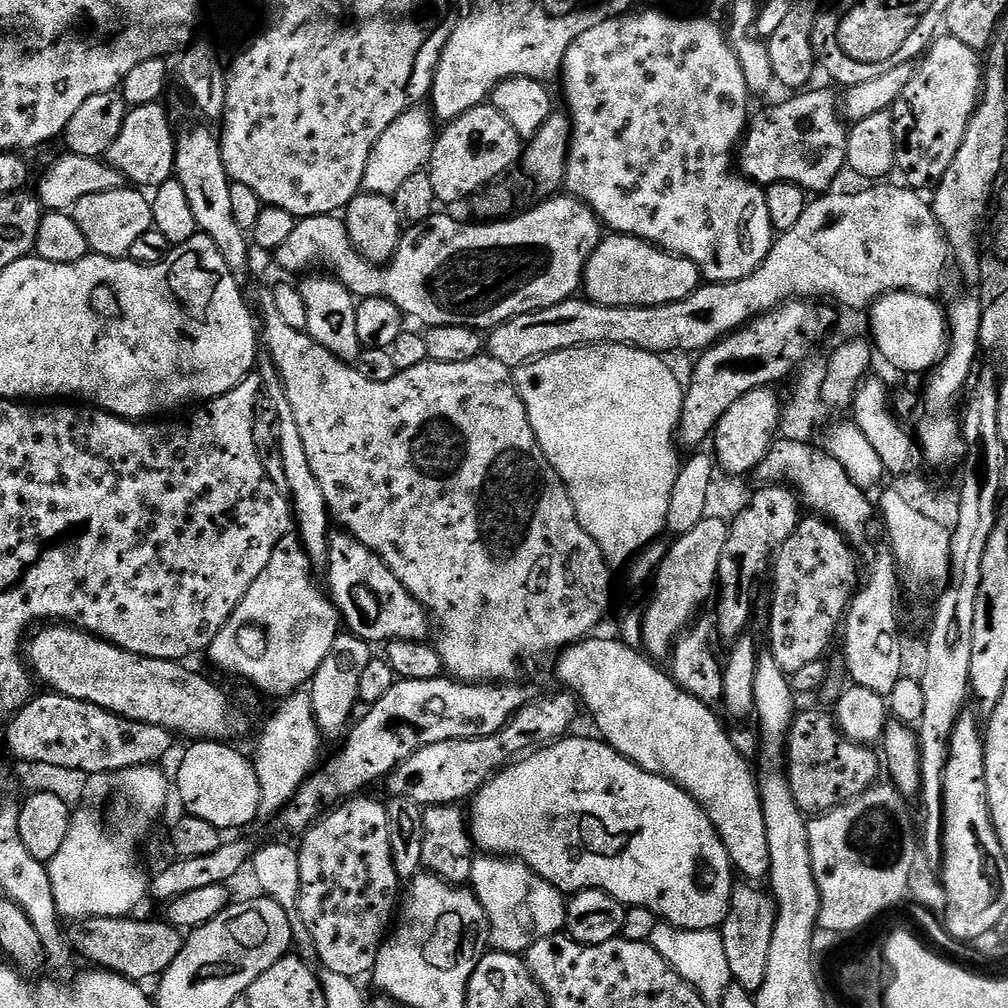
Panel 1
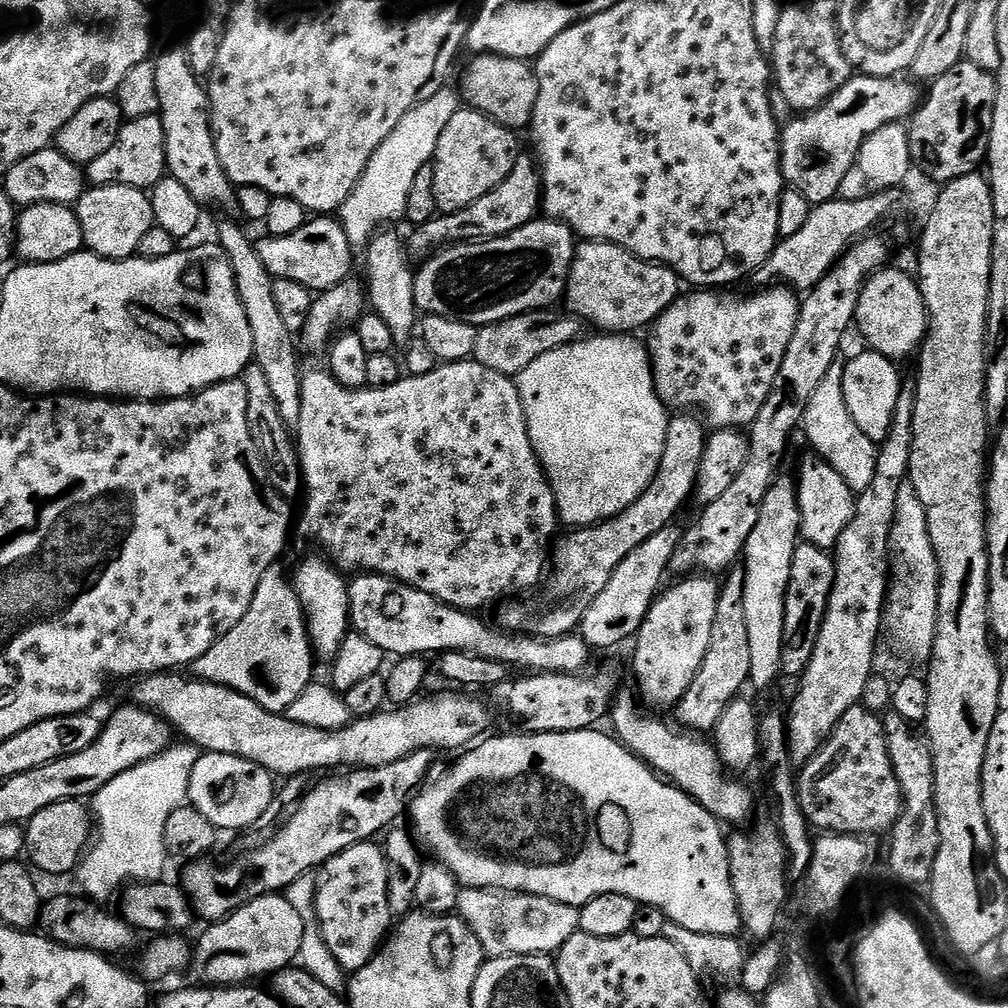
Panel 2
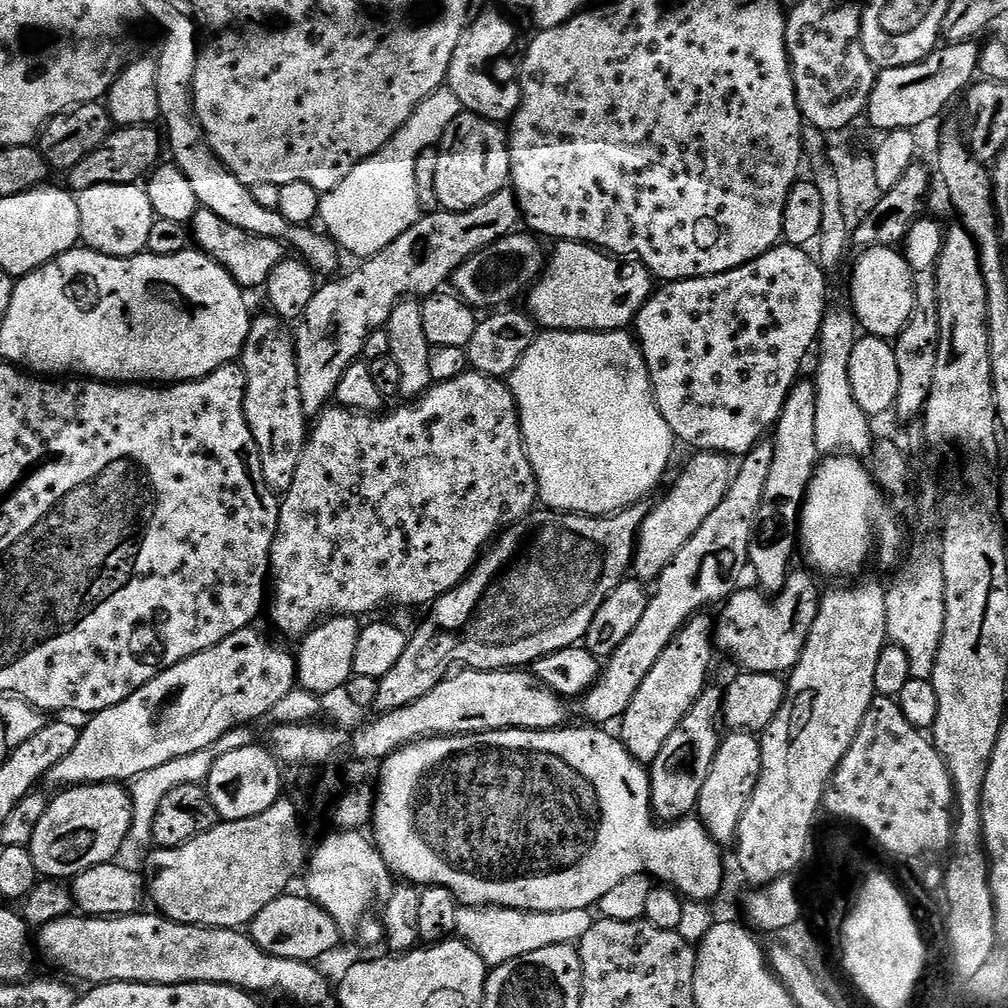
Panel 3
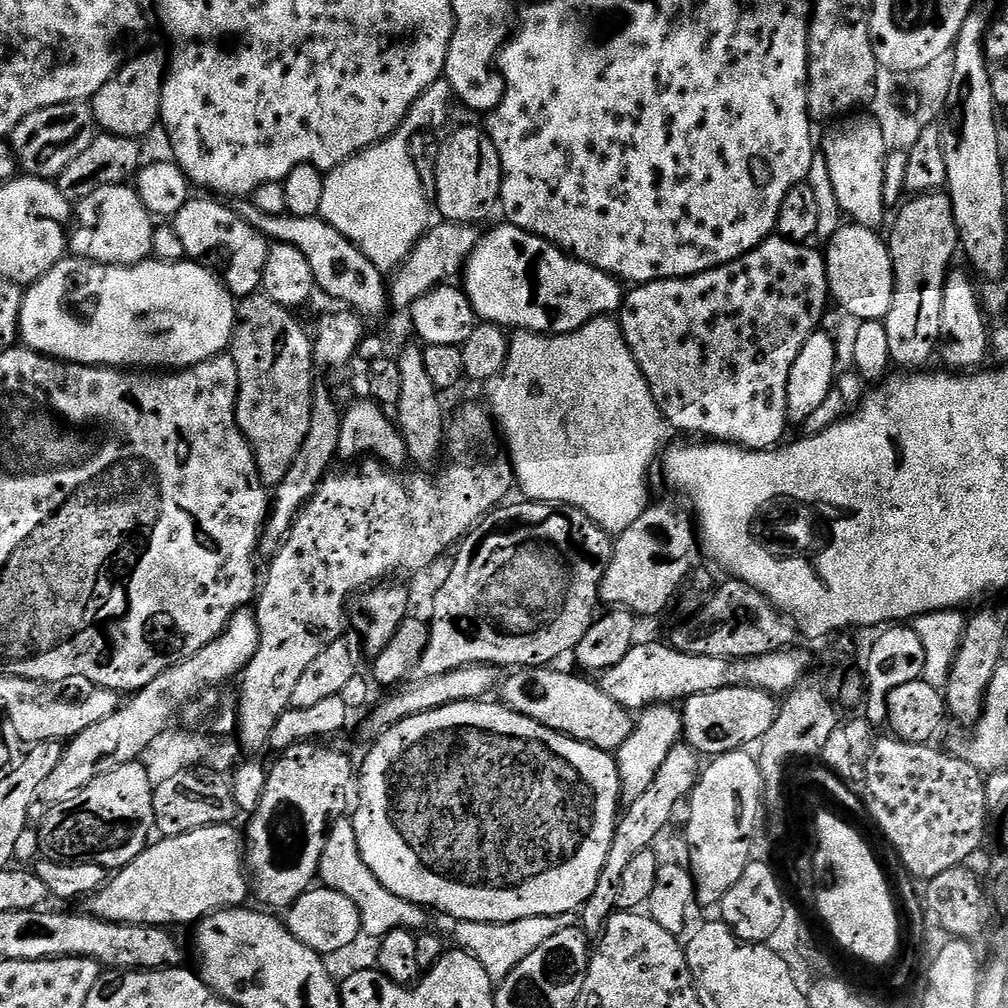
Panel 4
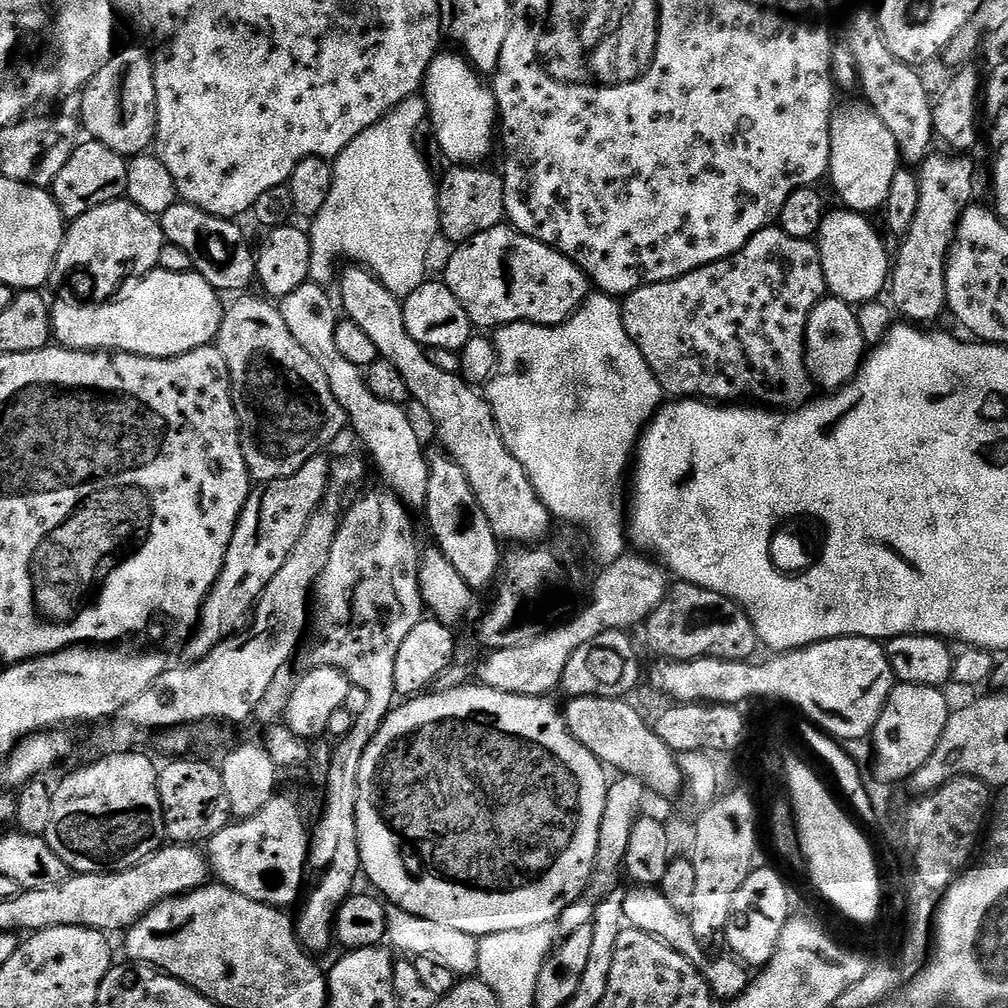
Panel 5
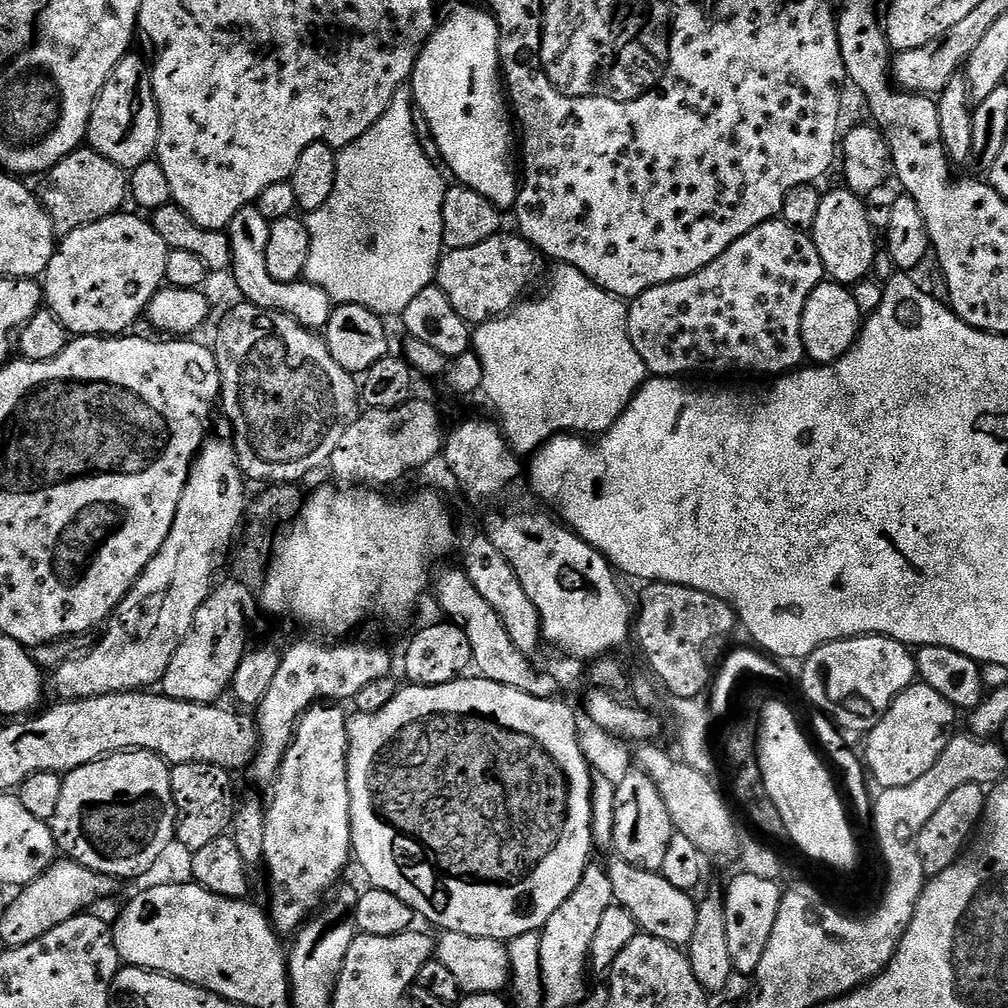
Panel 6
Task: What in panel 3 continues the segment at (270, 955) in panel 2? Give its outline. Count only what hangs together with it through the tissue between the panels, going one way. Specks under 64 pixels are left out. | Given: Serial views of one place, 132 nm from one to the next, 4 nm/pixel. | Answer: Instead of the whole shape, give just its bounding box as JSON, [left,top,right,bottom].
[250,894,342,961]

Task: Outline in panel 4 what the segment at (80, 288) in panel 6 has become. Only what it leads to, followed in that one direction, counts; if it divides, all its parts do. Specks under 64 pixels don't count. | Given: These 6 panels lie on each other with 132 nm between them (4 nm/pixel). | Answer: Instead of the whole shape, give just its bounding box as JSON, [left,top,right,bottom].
[70,184,157,266]

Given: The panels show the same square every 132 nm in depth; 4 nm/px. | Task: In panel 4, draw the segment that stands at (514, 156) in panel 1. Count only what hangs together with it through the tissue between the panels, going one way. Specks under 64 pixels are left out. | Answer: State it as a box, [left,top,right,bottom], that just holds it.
[434,128,502,225]

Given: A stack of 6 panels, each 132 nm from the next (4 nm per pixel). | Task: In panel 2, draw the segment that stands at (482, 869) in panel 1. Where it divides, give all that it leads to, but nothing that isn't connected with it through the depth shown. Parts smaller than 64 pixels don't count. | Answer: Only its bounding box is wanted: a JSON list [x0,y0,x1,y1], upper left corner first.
[455,888,580,956]

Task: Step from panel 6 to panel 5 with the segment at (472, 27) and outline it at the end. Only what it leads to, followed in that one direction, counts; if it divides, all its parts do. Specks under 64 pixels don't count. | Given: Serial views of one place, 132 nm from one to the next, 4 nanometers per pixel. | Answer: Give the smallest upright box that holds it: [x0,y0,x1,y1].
[422,50,498,166]

